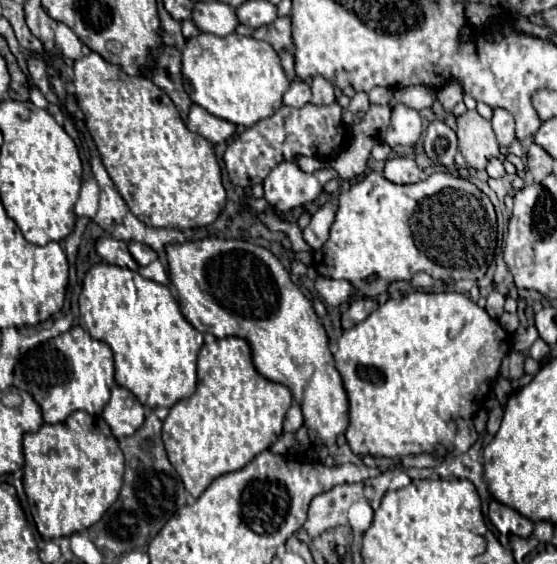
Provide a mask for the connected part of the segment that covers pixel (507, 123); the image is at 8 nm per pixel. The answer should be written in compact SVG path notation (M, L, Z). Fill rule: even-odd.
M496 108L494 116L492 116L492 126L494 126L494 132L498 136L498 144L510 146L514 140L514 118L512 118L512 114L502 110L502 108Z

